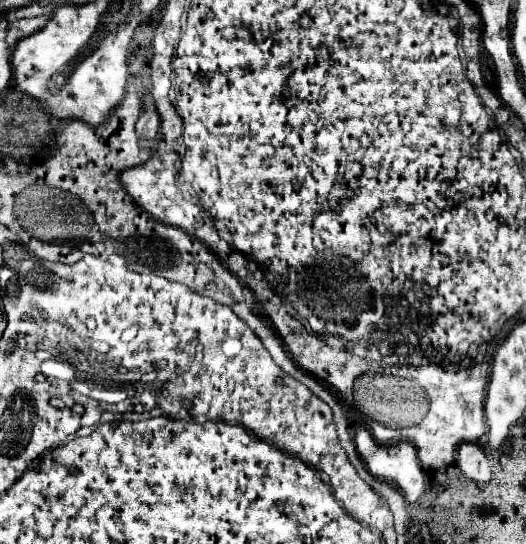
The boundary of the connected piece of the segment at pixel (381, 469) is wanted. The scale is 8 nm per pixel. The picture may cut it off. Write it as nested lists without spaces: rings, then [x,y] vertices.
[[[360,430],[354,440],[356,440],[356,450],[362,456],[362,460],[364,460],[370,474],[374,474],[376,478],[396,486],[406,496],[408,502],[416,502],[420,498],[420,494],[424,492],[426,472],[420,466],[418,456],[416,456],[416,448],[410,442],[398,442],[394,446],[380,446],[370,438],[370,434],[366,430]]]

